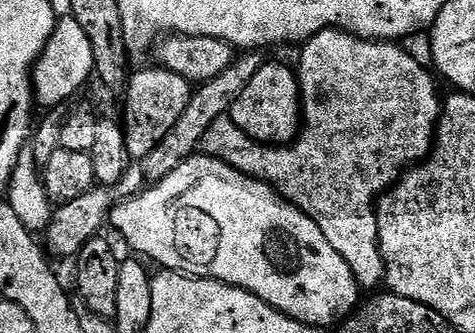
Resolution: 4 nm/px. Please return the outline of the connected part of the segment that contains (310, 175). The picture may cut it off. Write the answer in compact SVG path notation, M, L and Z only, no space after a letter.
M340 29L321 31L317 36L310 37L302 49L303 54L299 57L299 65L297 64L297 73L301 78L301 128L294 140L286 145L268 145L257 141L254 137L245 135L241 131L241 127L237 127L237 123L233 123L233 119L228 115L217 119L211 124L209 131L205 131L201 149L206 156L215 157L253 179L263 181L266 185L272 185L286 201L293 203L302 213L309 215L309 219L313 219L313 223L317 223L317 227L321 227L321 232L324 233L325 239L329 239L330 245L337 250L337 255L341 255L341 259L345 259L345 263L349 263L360 290L375 289L378 285L382 286L385 281L383 256L379 250L379 228L375 214L377 202L399 180L401 171L406 171L412 165L419 164L431 152L431 147L435 144L435 130L441 112L441 96L439 97L439 89L435 86L436 78L430 68L411 58L403 49L402 44L390 41L366 41L355 37L352 33L343 33Z

